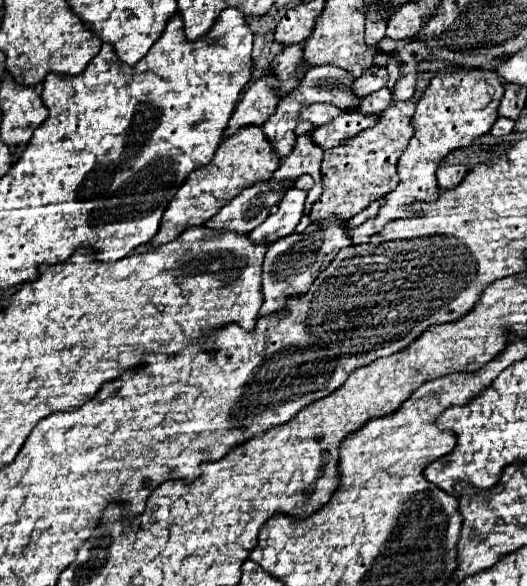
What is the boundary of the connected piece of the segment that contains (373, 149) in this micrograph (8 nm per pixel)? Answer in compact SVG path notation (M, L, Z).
M414 100L394 102L390 108L386 108L386 112L380 112L380 118L374 128L364 130L360 136L354 136L354 140L348 140L338 148L324 150L320 168L323 193L312 206L312 222L328 220L330 216L340 216L342 220L348 220L360 210L364 210L372 200L388 194L398 186L400 178L396 174L396 162L404 152L410 136L414 134L414 128L410 126L414 108Z

